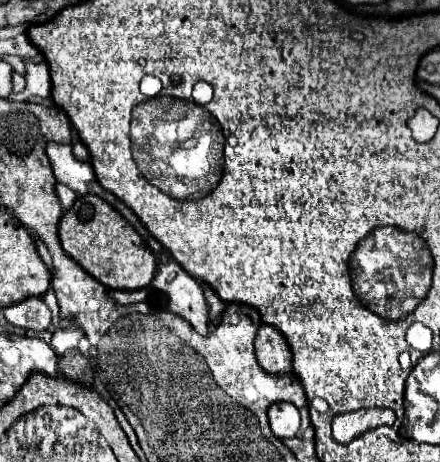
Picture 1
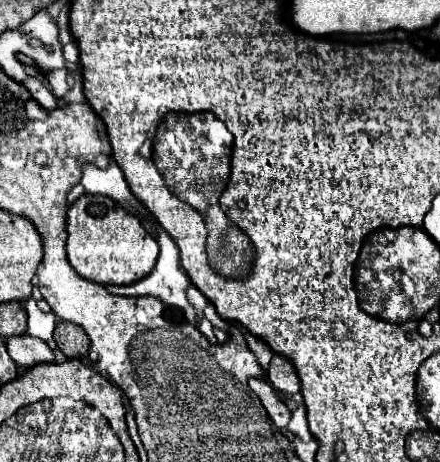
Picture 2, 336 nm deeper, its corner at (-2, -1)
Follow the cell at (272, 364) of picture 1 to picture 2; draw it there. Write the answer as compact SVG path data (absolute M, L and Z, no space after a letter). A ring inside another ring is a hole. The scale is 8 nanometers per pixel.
M274 355L272 363L270 363L268 379L270 379L272 387L282 391L282 393L292 395L292 393L300 391L300 381L298 381L298 375L294 371L294 365L280 355Z

